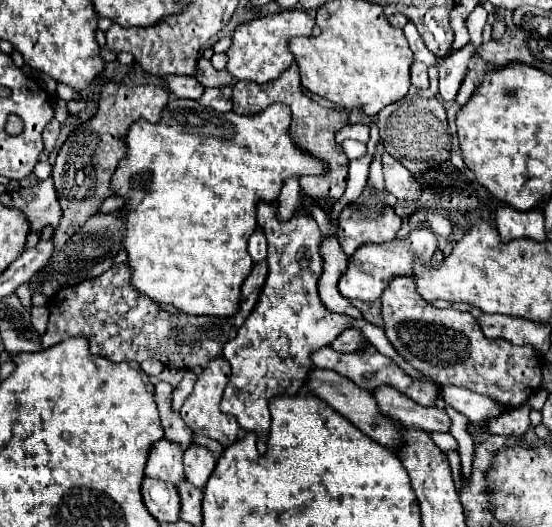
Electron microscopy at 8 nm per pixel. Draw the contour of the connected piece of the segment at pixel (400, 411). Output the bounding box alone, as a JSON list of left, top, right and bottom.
[371,385,451,433]

